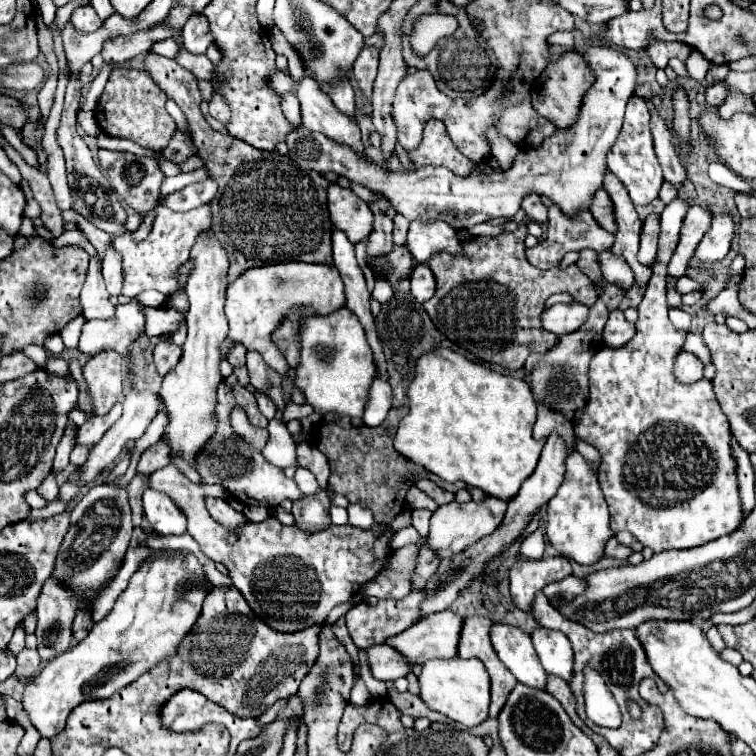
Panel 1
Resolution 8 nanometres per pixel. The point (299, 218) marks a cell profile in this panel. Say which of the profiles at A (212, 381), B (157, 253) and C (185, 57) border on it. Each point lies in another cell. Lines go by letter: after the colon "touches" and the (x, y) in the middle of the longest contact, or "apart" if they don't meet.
A: touches (225, 251)
B: touches (210, 215)
C: touches (185, 68)

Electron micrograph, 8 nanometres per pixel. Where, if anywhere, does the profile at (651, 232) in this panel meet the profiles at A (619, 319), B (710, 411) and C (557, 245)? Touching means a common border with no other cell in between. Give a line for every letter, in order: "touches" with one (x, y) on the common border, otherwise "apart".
A: apart
B: touches (657, 241)
C: apart

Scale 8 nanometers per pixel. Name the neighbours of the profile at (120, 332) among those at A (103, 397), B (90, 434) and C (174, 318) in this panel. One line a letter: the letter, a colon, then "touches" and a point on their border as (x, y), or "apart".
A: touches (109, 349)
B: apart
C: touches (144, 318)

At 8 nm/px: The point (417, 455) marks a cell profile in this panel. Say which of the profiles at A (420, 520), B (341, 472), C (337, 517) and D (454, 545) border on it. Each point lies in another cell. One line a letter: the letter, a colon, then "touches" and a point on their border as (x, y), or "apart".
A: apart
B: touches (402, 454)
C: apart
D: touches (497, 497)

